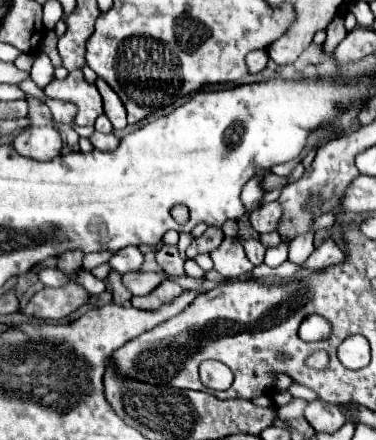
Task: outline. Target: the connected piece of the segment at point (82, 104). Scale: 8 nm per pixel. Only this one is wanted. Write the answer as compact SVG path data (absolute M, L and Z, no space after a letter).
M71 71L65 79L55 79L45 87L45 95L65 103L75 103L75 125L93 125L103 115L103 99L95 85L87 83L81 71Z

